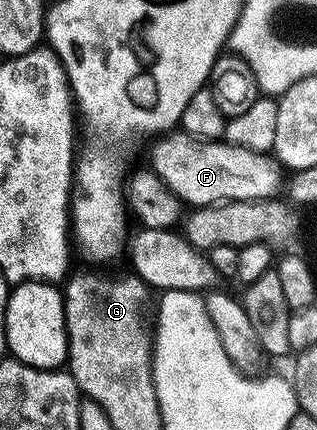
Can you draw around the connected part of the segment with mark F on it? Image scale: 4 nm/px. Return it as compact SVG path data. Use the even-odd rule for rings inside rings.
M171 133L160 138L151 155L150 166L155 174L165 181L165 185L177 198L182 199L184 204L192 208L214 207L221 203L261 203L276 198L279 190L285 187L285 168L274 156L268 153L253 153L249 149L235 147L226 141L208 141L206 139L194 139L186 133Z

